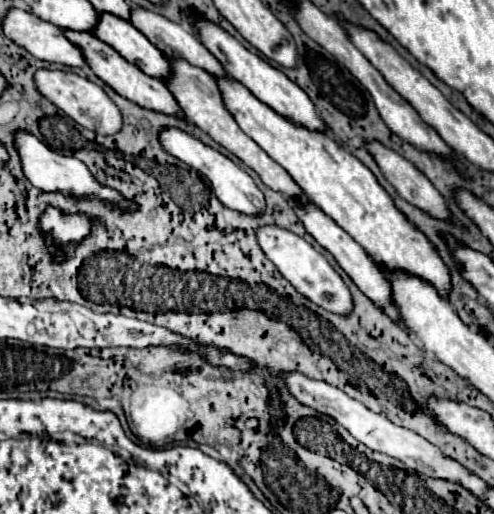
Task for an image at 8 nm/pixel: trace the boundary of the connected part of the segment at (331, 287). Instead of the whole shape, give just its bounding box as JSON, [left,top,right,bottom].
[258,225,352,315]

